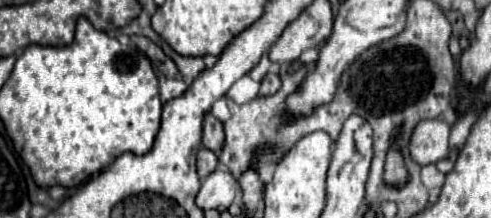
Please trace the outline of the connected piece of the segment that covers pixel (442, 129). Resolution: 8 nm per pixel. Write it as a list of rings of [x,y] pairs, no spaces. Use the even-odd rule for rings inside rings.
[[[425,120],[419,122],[417,128],[413,130],[411,136],[411,156],[417,164],[427,166],[435,164],[443,158],[449,158],[451,154],[451,144],[449,144],[449,134],[451,134],[451,124],[445,120]]]

